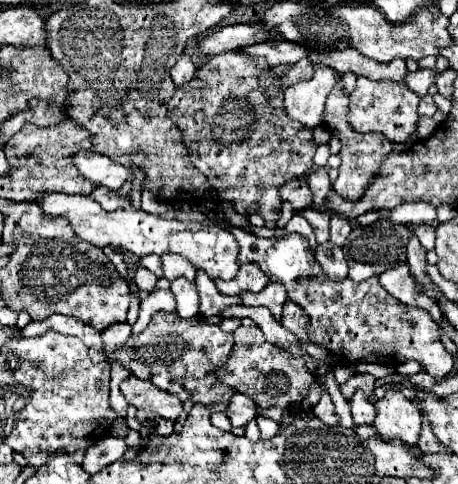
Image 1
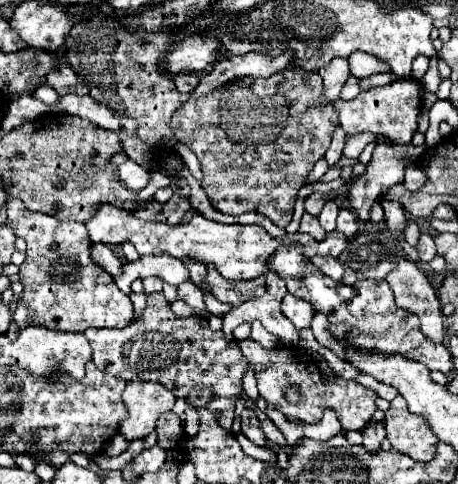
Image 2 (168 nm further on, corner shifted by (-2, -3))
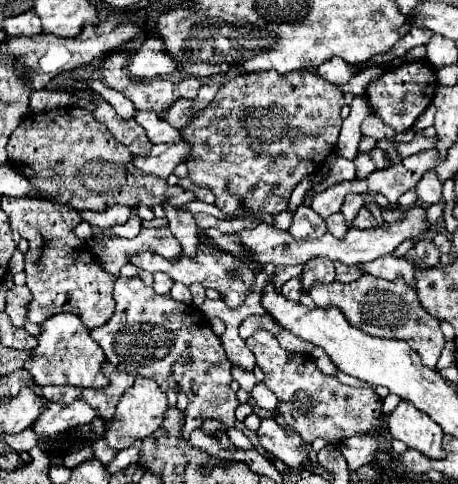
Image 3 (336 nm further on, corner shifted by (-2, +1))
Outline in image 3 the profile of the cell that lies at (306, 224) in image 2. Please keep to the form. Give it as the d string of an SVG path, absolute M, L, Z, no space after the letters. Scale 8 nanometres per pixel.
M300 205L294 213L294 221L288 229L288 233L292 233L296 239L318 239L326 233L326 223L324 219L314 213L312 207L306 207L306 205Z

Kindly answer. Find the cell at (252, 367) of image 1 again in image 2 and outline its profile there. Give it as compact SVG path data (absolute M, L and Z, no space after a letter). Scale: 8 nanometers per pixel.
M252 338L238 342L238 345L253 370L256 371L260 395L266 403L274 405L284 415L292 415L304 423L318 423L326 409L336 411L336 417L342 423L344 431L362 429L376 411L376 391L362 387L356 381L346 381L340 377L332 377L330 381L322 381L316 361L298 361L298 351L288 347L265 349Z

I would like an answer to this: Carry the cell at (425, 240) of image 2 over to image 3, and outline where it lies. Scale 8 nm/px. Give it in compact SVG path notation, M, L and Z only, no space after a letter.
M428 239L418 241L416 247L414 247L414 251L416 251L416 255L420 257L420 261L422 261L424 265L430 265L430 267L438 265L440 251L438 251L438 247L436 247L432 241L428 241Z

